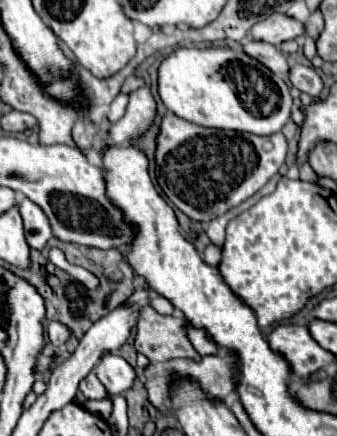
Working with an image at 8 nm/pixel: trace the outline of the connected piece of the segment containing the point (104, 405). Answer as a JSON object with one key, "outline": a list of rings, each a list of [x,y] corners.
{"outline":[[[81,397],[80,405],[88,411],[92,411],[94,415],[102,417],[102,419],[108,419],[108,417],[110,417],[113,407],[111,398],[102,400],[90,400]]]}

